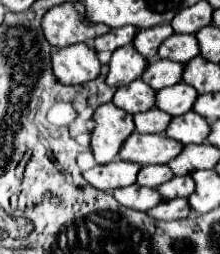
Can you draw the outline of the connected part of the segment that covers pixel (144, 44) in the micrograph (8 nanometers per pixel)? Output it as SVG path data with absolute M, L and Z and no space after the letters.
M161 23L157 27L151 27L151 29L143 29L135 35L133 39L133 47L143 55L147 57L147 61L153 61L157 59L157 49L159 45L173 33L171 25L169 23Z

